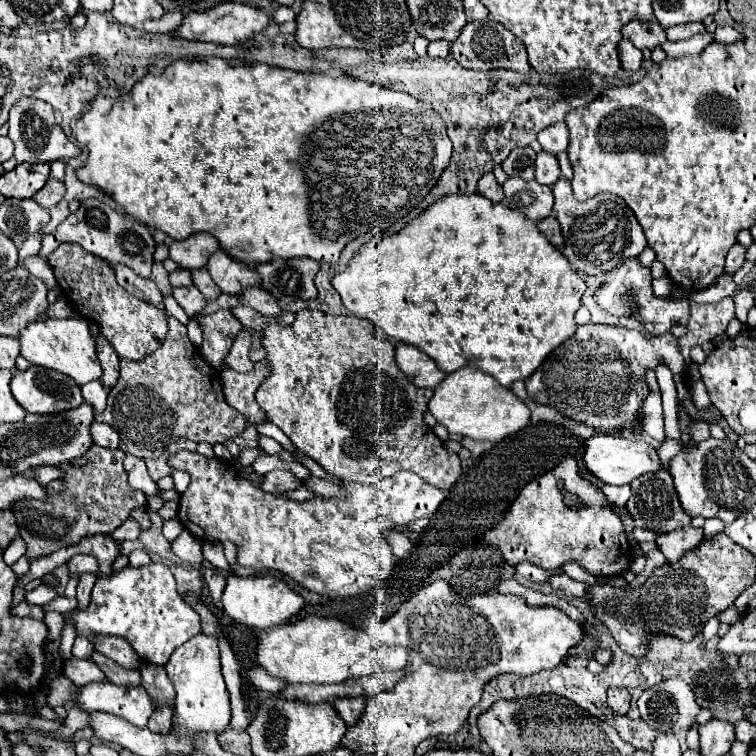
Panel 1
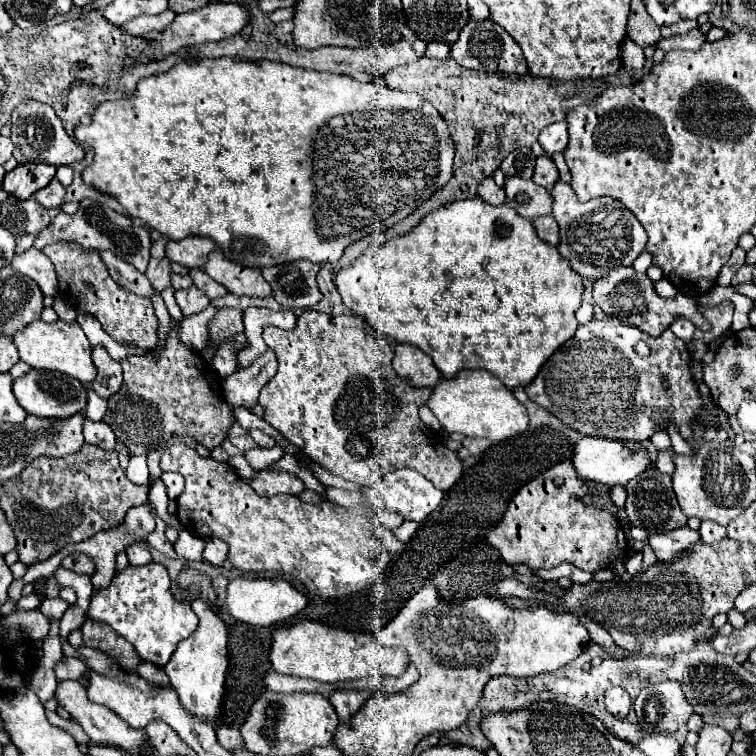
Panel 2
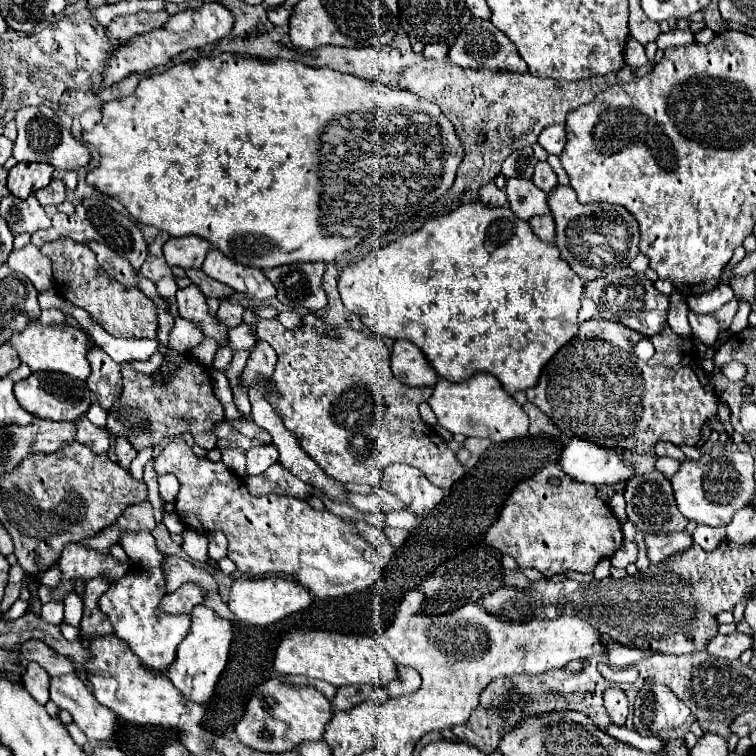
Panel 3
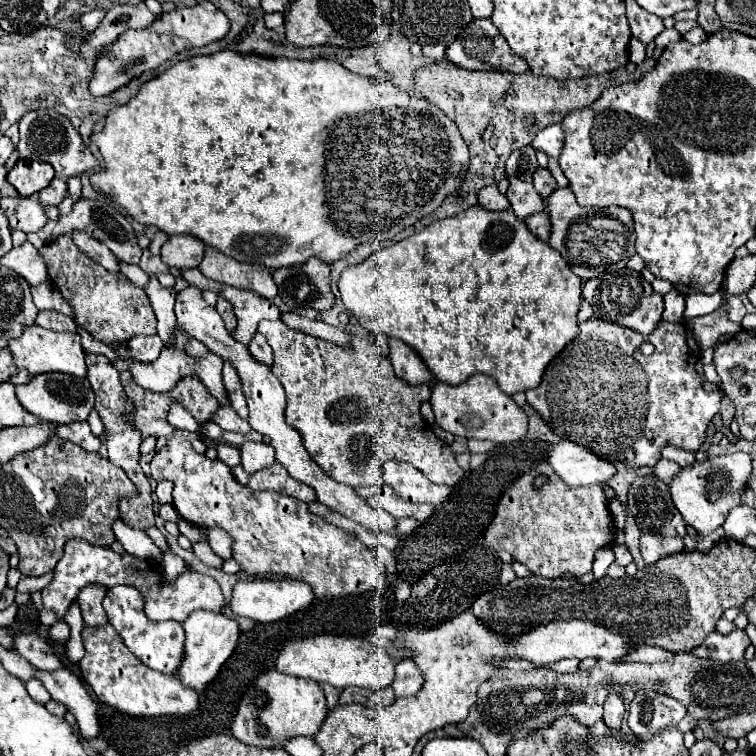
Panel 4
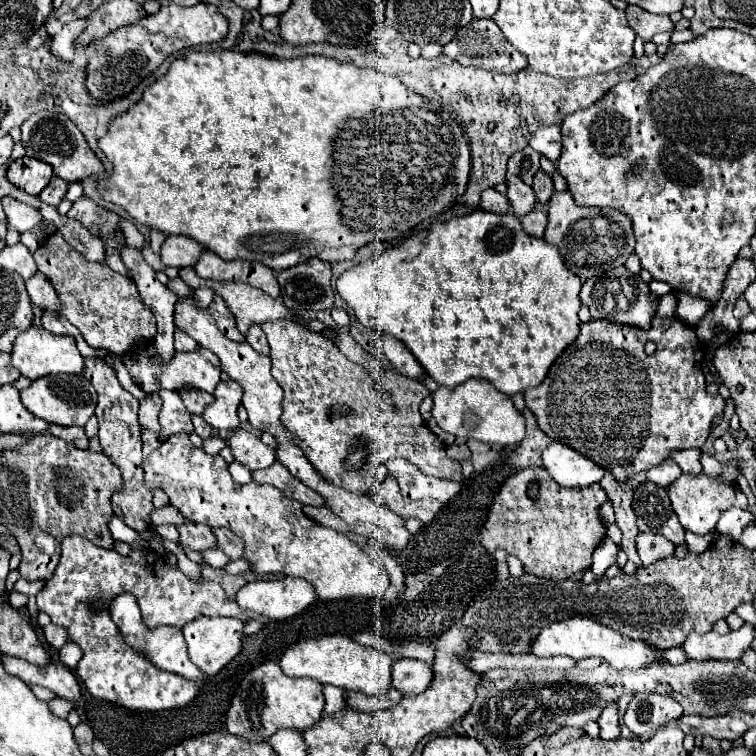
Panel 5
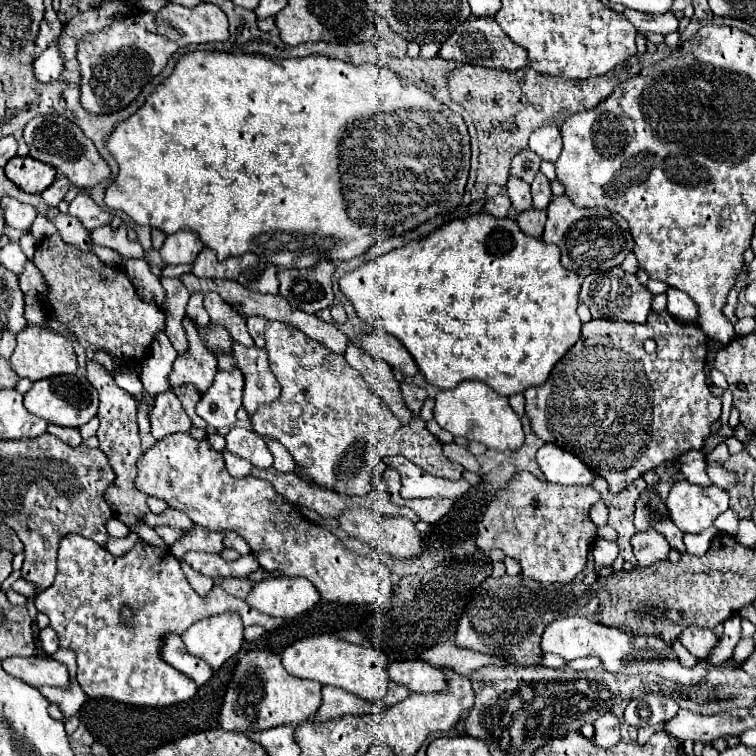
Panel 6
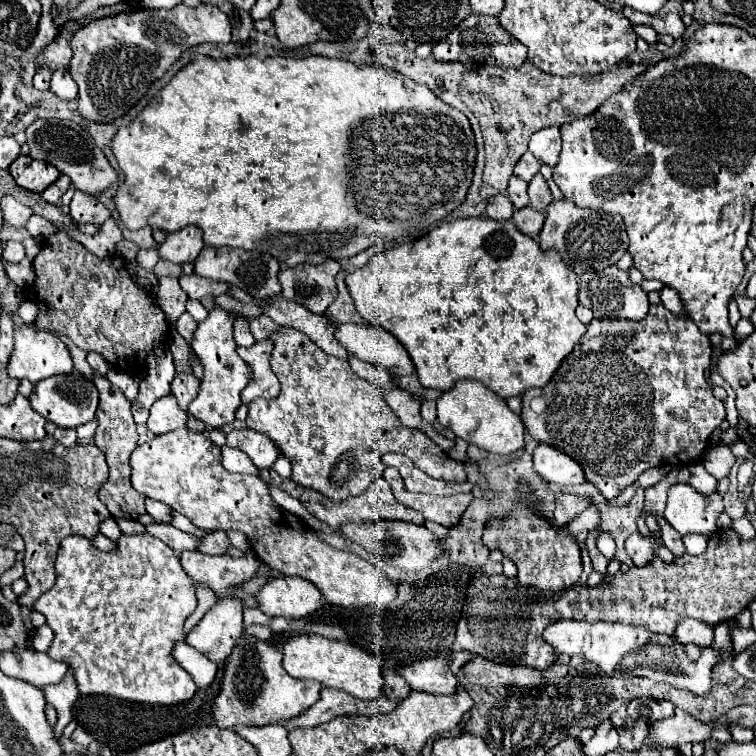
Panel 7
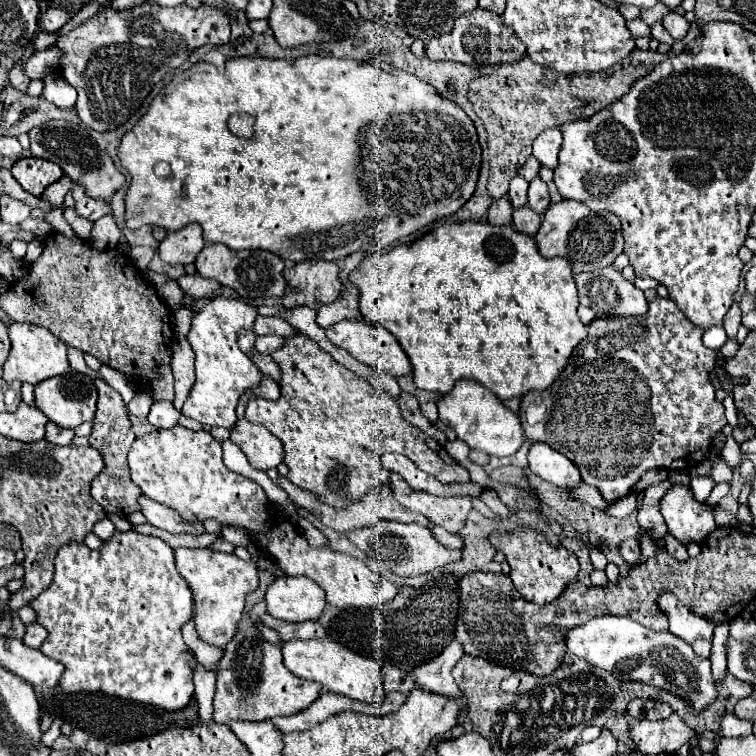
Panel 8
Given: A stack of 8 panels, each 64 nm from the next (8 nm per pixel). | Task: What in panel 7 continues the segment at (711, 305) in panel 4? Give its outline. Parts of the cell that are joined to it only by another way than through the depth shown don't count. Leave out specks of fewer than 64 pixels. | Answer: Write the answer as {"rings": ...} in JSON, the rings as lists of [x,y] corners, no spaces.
{"rings":[[[666,286],[666,288],[662,290],[662,304],[664,304],[672,314],[676,314],[676,316],[682,316],[682,314],[688,316],[688,314],[686,314],[686,306],[684,306],[680,300],[682,300],[680,294],[674,292],[672,288]]]}

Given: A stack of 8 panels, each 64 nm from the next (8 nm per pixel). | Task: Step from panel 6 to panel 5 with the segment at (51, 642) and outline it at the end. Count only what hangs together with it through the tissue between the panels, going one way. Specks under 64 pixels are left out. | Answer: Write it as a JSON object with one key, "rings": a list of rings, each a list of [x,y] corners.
{"rings":[[[48,624],[44,628],[44,638],[48,640],[48,644],[52,644],[54,648],[62,648],[68,640],[68,630],[64,626],[58,626],[58,624]]]}

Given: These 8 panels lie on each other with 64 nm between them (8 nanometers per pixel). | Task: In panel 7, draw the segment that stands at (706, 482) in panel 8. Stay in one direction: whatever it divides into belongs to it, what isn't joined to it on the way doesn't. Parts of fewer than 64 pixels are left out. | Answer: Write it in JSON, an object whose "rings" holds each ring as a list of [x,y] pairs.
{"rings":[[[702,462],[690,464],[688,470],[690,470],[690,480],[688,480],[688,484],[690,484],[692,488],[696,488],[700,494],[710,494],[710,492],[716,490],[718,480],[716,480],[712,474],[706,472],[706,468],[704,468]]]}

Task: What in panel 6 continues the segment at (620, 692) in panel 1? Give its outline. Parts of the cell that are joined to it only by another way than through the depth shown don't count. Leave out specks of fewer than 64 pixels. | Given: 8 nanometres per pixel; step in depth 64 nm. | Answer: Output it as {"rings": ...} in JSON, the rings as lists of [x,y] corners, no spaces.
{"rings":[[[612,712],[602,714],[594,722],[594,728],[596,728],[594,742],[600,748],[610,748],[610,746],[614,746],[614,744],[620,742],[620,722],[618,722],[618,718]]]}

